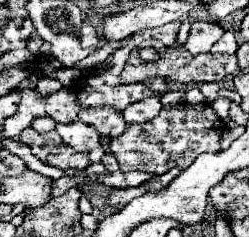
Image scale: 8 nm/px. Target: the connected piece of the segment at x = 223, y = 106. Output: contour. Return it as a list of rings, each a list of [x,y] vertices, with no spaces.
[[[216,98],[210,106],[218,112],[218,116],[228,124],[230,120],[228,120],[228,110],[230,110],[230,104],[232,104],[232,100],[230,98]]]

